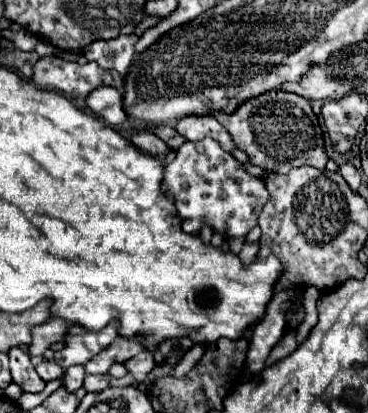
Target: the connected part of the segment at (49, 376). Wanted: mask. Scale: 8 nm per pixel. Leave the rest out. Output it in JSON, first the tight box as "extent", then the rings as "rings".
{"extent":[37,359,63,381],"rings":[[[45,359],[43,363],[37,365],[37,373],[43,381],[53,381],[53,379],[59,379],[63,375],[63,369],[53,359]]]}

